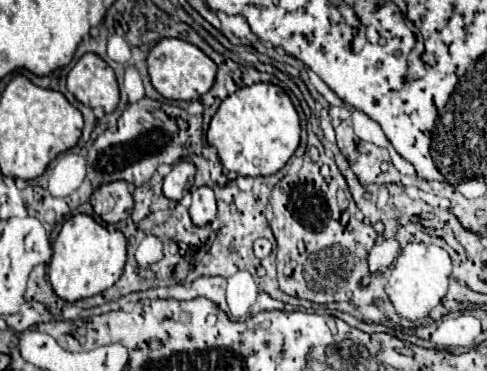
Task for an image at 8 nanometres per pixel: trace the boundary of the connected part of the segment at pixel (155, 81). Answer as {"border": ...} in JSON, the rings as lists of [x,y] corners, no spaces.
{"border":[[[164,38],[160,40],[148,54],[148,74],[152,86],[168,100],[198,100],[206,94],[216,76],[216,64],[194,44],[178,38]]]}

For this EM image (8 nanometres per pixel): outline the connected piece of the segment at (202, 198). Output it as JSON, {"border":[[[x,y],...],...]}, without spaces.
{"border":[[[208,186],[192,192],[192,204],[188,208],[188,214],[196,226],[206,226],[216,218],[216,202]]]}

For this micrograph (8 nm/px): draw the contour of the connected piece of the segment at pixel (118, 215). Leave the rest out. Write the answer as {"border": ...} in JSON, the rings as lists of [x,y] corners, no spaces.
{"border":[[[112,182],[96,188],[90,196],[94,212],[108,224],[126,220],[132,214],[132,194],[128,192],[126,182]]]}

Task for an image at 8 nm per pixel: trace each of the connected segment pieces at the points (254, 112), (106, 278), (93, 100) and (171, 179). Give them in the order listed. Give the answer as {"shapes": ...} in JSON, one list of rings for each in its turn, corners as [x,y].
{"shapes":[[[[252,84],[230,94],[214,114],[206,142],[218,150],[226,170],[240,176],[276,174],[300,144],[300,118],[288,94],[274,84]]],[[[76,214],[62,226],[52,252],[54,254],[48,264],[52,290],[58,298],[76,302],[108,290],[122,276],[126,264],[126,238],[122,232],[104,228],[86,214]]],[[[84,54],[74,64],[66,86],[78,102],[88,108],[102,108],[106,114],[114,112],[120,100],[114,70],[96,54]]],[[[182,160],[178,164],[172,166],[172,172],[164,178],[164,186],[162,186],[162,192],[168,200],[174,200],[174,202],[180,202],[184,198],[184,194],[192,188],[194,184],[194,174],[196,174],[196,168],[194,164]]]]}

